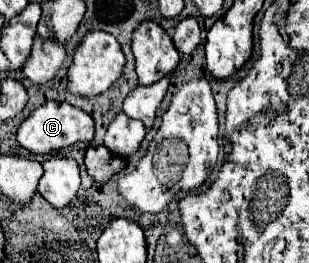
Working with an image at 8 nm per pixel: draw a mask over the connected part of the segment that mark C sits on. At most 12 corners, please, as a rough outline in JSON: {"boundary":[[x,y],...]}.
{"boundary":[[48,101],[16,139],[32,155],[94,139],[82,109]]}

